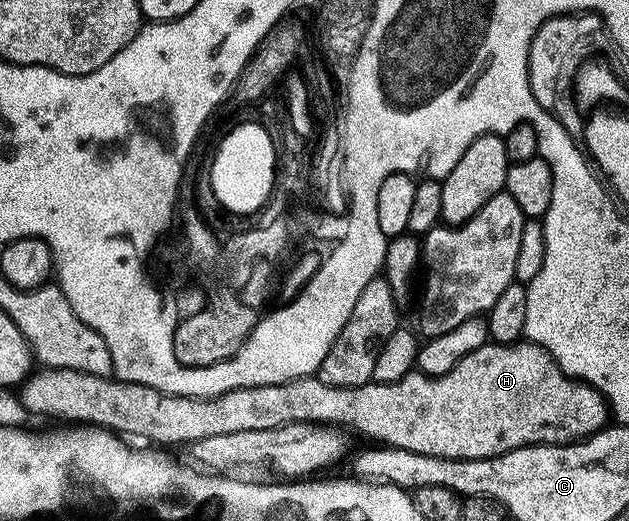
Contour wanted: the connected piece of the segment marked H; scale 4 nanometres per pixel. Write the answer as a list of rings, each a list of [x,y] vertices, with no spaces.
[[[491,342],[484,345],[480,350],[476,350],[476,354],[468,354],[468,358],[464,358],[464,362],[460,362],[460,366],[456,366],[456,370],[452,370],[443,376],[426,376],[423,372],[415,370],[395,384],[375,384],[371,382],[362,388],[326,388],[324,382],[321,380],[314,376],[305,376],[303,380],[289,380],[286,384],[269,384],[268,386],[260,386],[259,388],[241,388],[240,390],[232,390],[223,396],[214,396],[211,400],[197,400],[196,398],[188,398],[187,396],[170,396],[162,391],[162,389],[150,388],[147,384],[121,383],[114,378],[85,374],[83,371],[78,370],[55,368],[41,369],[33,373],[29,380],[21,387],[21,392],[23,406],[36,416],[63,417],[66,419],[63,421],[72,424],[93,424],[115,434],[125,434],[127,437],[143,436],[144,439],[151,440],[154,443],[151,445],[154,446],[166,446],[162,444],[183,444],[183,446],[189,446],[198,444],[208,438],[220,438],[228,434],[248,434],[248,430],[276,430],[289,424],[325,424],[332,428],[343,429],[350,434],[358,431],[360,435],[367,436],[370,439],[367,441],[373,442],[378,446],[399,448],[400,450],[408,450],[416,454],[435,456],[436,458],[444,458],[445,460],[487,460],[488,458],[503,456],[512,450],[520,450],[521,448],[540,448],[548,444],[577,444],[578,441],[586,440],[588,437],[596,435],[597,432],[601,432],[612,420],[610,405],[606,403],[606,399],[596,389],[582,383],[581,380],[573,380],[568,374],[564,374],[564,370],[560,370],[560,366],[554,361],[552,354],[548,354],[540,345],[529,342],[519,342],[516,344],[496,344]]]

